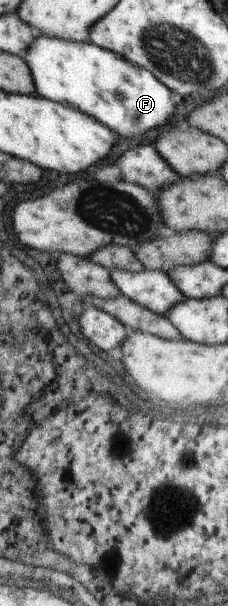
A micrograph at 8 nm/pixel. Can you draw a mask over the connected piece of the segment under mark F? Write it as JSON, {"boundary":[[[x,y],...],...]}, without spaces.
{"boundary":[[[38,36],[22,59],[28,62],[32,71],[36,93],[96,117],[119,136],[131,138],[149,128],[161,126],[173,114],[175,106],[169,98],[167,86],[163,86],[150,70],[91,41],[77,42]]]}

